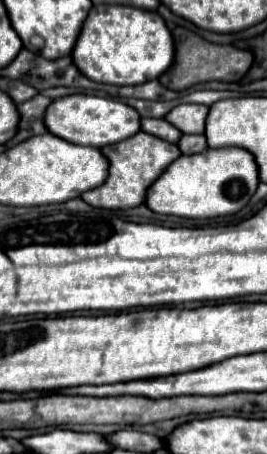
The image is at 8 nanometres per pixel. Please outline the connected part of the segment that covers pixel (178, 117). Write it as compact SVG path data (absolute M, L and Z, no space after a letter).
M176 105L170 113L166 113L166 121L174 125L180 133L204 133L206 127L206 115L208 107L204 105Z

